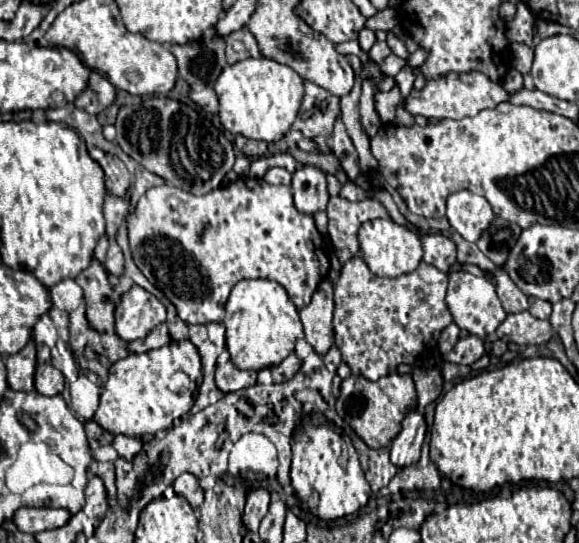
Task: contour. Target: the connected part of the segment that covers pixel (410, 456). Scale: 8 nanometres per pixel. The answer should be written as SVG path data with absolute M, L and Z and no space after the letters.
M411 411L403 419L401 433L391 441L391 463L395 467L409 467L419 461L427 433L427 429L419 429L419 425L425 427L423 415L419 411Z

